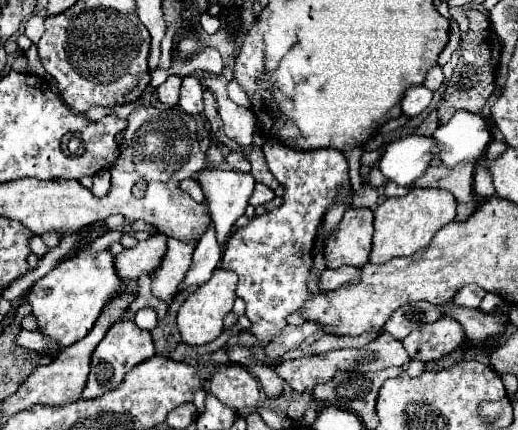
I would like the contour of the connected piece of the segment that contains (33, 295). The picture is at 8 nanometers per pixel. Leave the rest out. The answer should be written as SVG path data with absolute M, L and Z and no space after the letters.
M103 250L99 254L83 252L63 260L57 268L43 276L27 294L27 302L31 304L31 314L37 320L39 332L43 336L49 336L61 348L67 348L87 336L105 302L109 302L109 298L115 298L119 288L125 284L121 278L117 278L113 262L115 256L109 250Z

